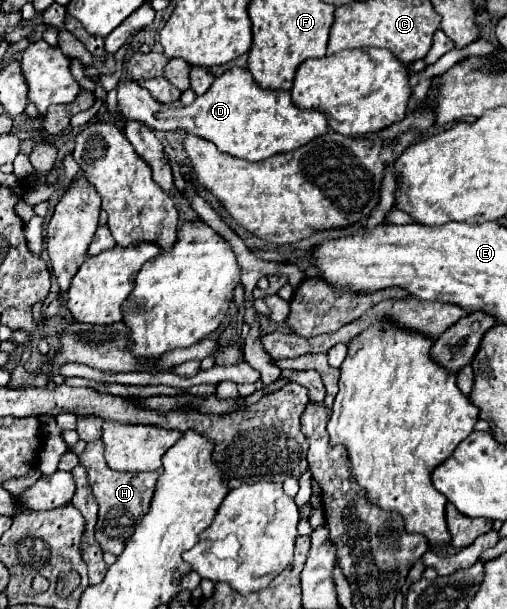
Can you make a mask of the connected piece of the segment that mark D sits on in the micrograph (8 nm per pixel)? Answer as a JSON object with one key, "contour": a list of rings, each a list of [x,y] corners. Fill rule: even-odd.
{"contour":[[[230,68],[218,76],[212,88],[198,96],[190,106],[174,108],[156,102],[148,90],[136,82],[118,84],[118,108],[126,120],[140,120],[152,130],[162,132],[186,132],[208,142],[214,142],[220,152],[250,162],[266,160],[274,154],[292,152],[310,140],[328,132],[328,122],[316,112],[296,110],[290,100],[290,92],[284,90],[262,90],[254,84],[254,78],[244,68]]]}

